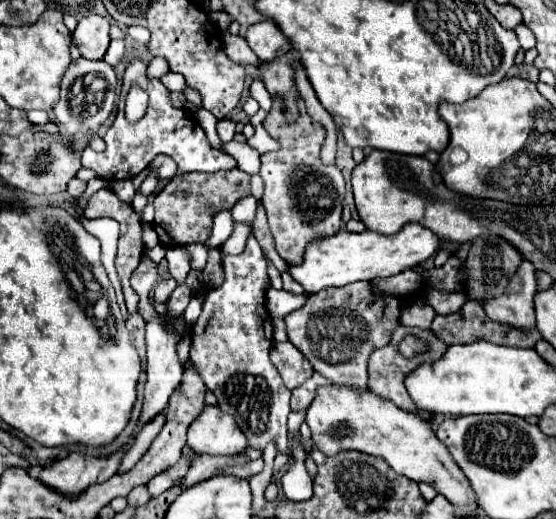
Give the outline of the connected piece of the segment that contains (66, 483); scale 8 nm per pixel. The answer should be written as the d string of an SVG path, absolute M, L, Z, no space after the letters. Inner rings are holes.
M129 446L107 458L89 458L73 452L67 458L43 468L39 474L39 482L49 486L51 490L57 490L63 496L77 498L89 486L109 480L117 472L119 462L127 450Z

